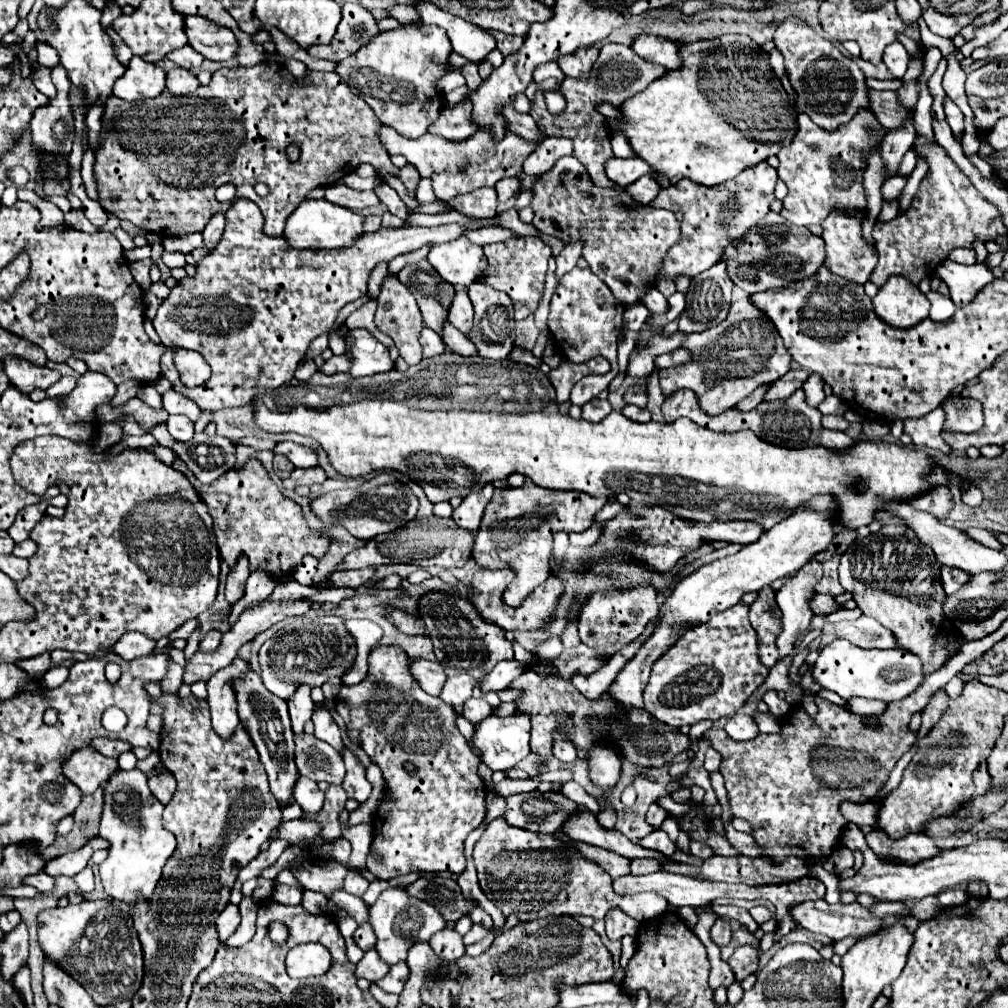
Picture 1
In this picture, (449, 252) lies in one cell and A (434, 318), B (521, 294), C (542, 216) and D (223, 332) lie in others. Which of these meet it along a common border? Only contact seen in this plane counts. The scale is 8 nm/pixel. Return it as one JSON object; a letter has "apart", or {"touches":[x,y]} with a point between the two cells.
{"A":{"touches":[439,275]},"B":{"touches":[485,265]},"C":"apart","D":{"touches":[448,241]}}

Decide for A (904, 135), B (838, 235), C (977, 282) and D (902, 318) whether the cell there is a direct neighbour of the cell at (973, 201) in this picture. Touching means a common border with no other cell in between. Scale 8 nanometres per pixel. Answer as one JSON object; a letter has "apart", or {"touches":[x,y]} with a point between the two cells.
{"A":{"touches":[913,142]},"B":{"touches":[876,262]},"C":{"touches":[940,264]},"D":{"touches":[899,275]}}

